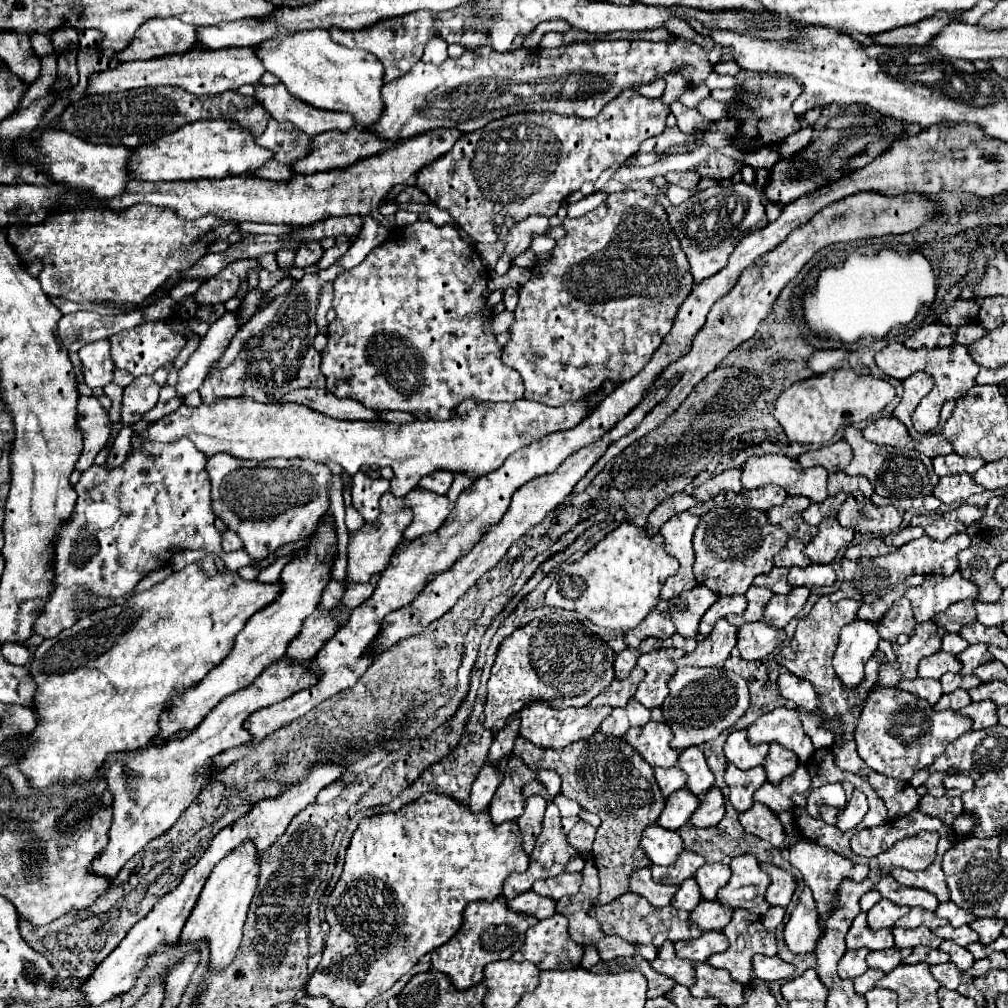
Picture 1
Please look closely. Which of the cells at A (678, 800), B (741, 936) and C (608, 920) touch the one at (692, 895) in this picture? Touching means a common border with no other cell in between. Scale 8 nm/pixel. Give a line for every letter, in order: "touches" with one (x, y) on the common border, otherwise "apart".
A: apart
B: apart
C: touches (679, 908)

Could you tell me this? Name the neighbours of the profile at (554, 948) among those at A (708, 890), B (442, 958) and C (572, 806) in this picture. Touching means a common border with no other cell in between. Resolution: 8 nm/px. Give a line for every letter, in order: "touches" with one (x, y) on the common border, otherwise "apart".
A: apart
B: touches (524, 938)
C: apart

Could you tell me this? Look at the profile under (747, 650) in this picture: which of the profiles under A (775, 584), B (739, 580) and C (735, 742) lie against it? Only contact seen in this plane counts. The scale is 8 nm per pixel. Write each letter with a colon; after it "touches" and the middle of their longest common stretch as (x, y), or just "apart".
A: apart
B: apart
C: apart

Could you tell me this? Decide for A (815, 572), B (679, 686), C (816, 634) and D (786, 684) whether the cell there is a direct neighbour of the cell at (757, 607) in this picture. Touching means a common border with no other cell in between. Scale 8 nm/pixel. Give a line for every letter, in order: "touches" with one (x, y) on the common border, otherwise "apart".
A: apart
B: apart
C: apart
D: apart

